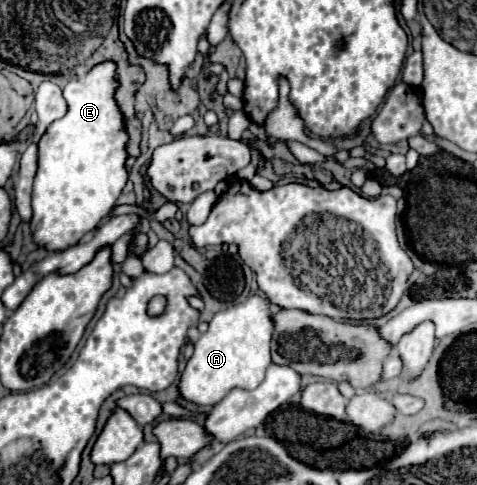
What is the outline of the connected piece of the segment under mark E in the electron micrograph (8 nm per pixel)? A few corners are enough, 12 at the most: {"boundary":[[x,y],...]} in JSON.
{"boundary":[[112,61],[64,87],[38,143],[30,229],[78,245],[128,181]]}

